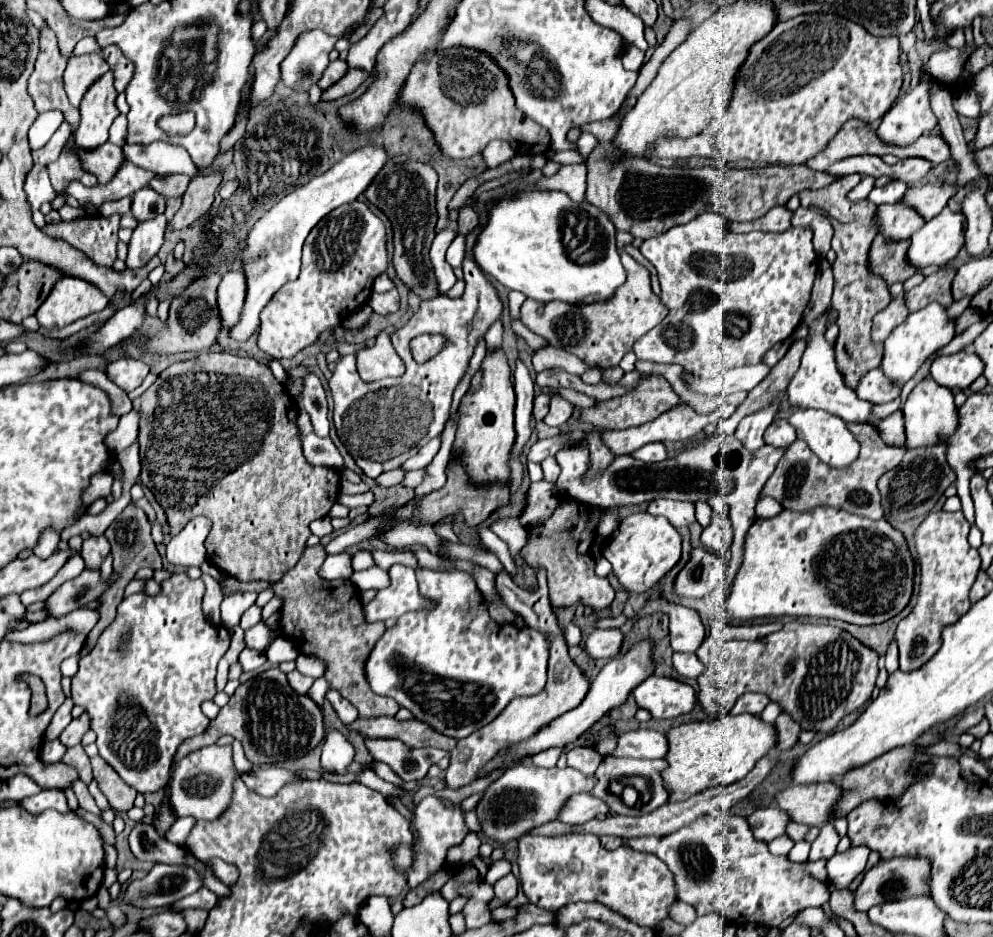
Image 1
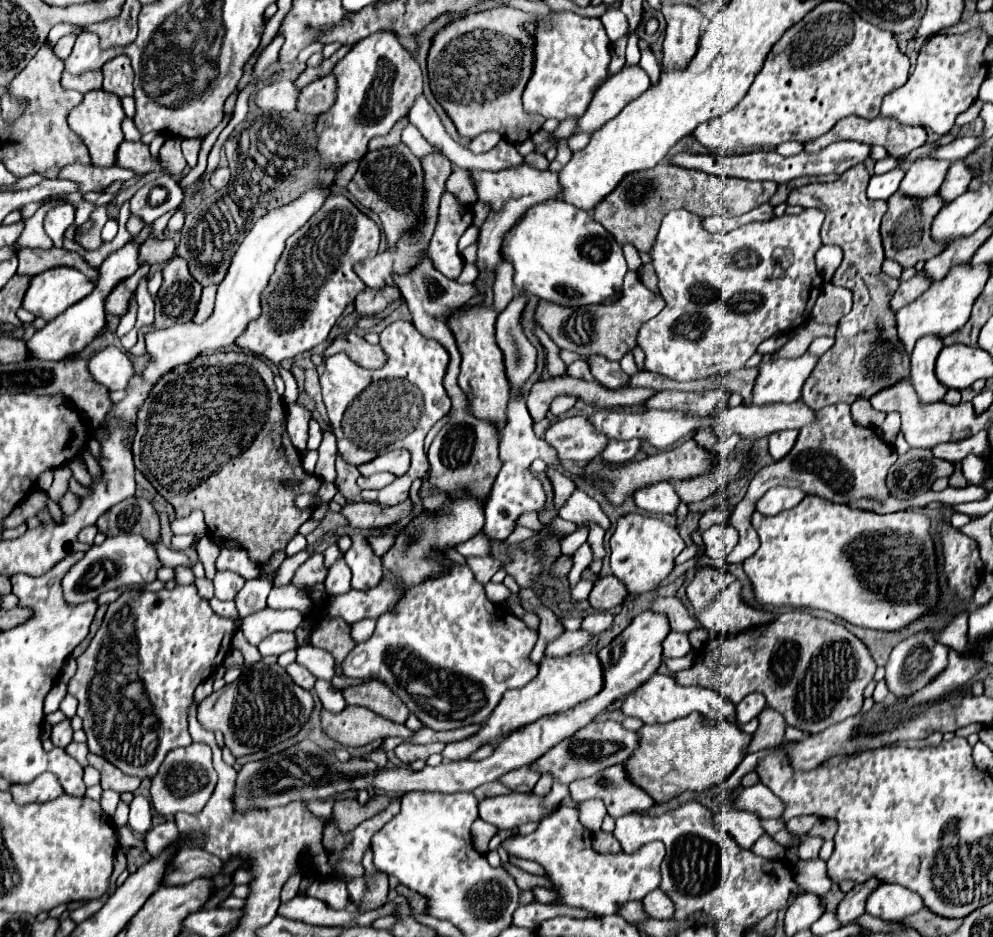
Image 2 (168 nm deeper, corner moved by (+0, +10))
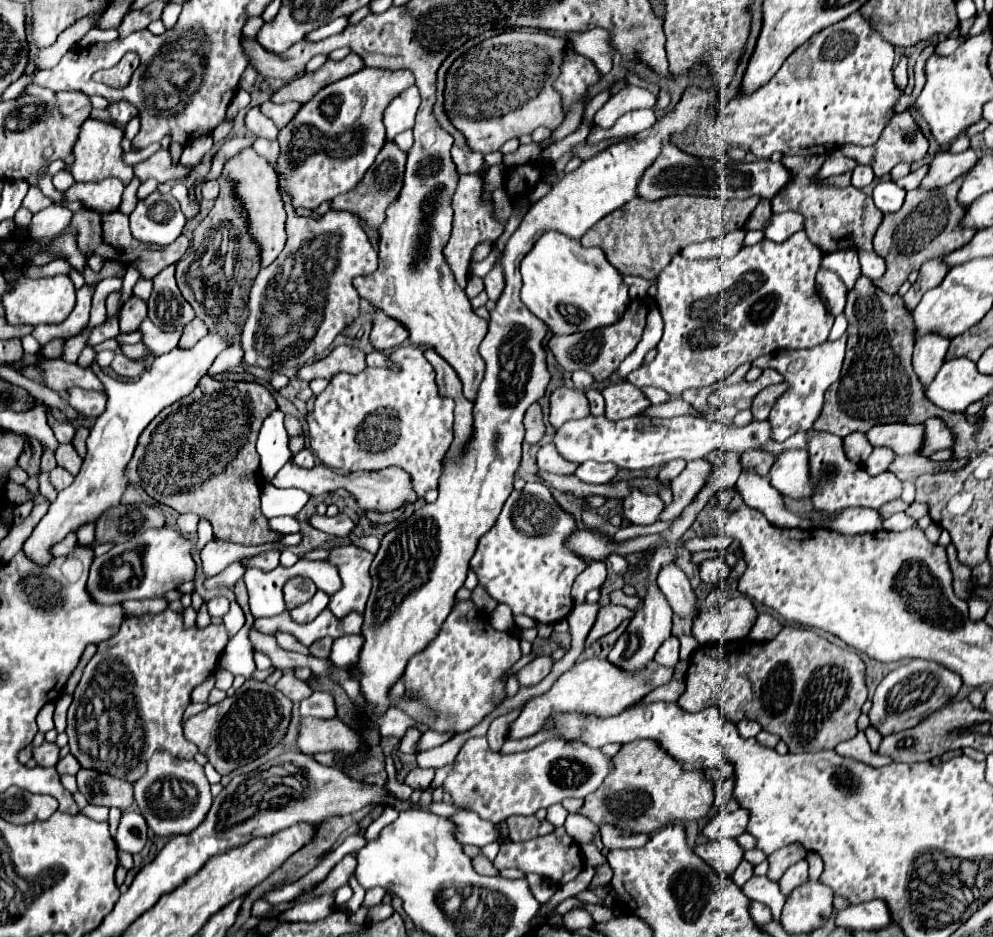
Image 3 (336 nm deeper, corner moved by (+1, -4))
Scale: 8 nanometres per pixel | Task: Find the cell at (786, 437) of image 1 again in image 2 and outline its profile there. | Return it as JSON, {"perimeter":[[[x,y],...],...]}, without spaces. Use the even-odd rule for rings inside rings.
{"perimeter":[[[784,430],[784,432],[776,432],[770,436],[770,454],[774,460],[780,460],[784,458],[790,448],[794,446],[796,442],[796,436],[798,436],[798,430]]]}

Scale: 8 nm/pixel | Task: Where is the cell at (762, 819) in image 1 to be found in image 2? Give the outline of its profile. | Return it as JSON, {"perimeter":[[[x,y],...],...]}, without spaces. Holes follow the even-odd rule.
{"perimeter":[[[730,810],[718,820],[718,828],[730,834],[742,848],[750,848],[764,834],[762,820],[756,812]]]}

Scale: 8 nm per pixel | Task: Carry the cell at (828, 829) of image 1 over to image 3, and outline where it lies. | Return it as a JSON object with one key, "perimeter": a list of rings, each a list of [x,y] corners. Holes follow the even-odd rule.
{"perimeter":[[[801,860],[801,862],[793,864],[793,866],[783,874],[783,878],[779,880],[779,888],[781,888],[781,892],[783,892],[785,896],[789,896],[789,894],[793,892],[793,888],[801,886],[805,880],[807,880],[807,862]]]}

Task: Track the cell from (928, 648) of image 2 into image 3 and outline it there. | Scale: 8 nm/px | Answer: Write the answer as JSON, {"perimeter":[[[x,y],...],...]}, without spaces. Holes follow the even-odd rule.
{"perimeter":[[[911,660],[911,662],[895,668],[877,686],[877,690],[873,694],[873,706],[869,710],[871,726],[875,726],[881,736],[897,734],[897,730],[917,726],[927,716],[931,716],[931,712],[945,706],[959,692],[961,684],[963,682],[961,682],[959,674],[947,670],[945,666],[941,666],[937,662]]]}

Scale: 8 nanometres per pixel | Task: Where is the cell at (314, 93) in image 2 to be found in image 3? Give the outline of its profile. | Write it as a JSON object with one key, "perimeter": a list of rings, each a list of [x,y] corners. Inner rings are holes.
{"perimeter":[[[263,102],[261,104],[261,112],[271,118],[275,122],[275,126],[283,128],[287,122],[291,122],[291,118],[295,116],[295,112],[299,110],[299,102],[283,102],[283,104],[273,104],[273,102]]]}

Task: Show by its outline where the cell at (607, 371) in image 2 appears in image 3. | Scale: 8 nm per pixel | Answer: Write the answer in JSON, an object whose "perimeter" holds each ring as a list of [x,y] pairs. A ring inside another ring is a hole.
{"perimeter":[[[617,382],[611,384],[603,390],[605,398],[605,416],[609,420],[621,420],[621,418],[631,418],[643,414],[651,402],[647,396],[641,392],[641,388],[631,386],[629,382]]]}

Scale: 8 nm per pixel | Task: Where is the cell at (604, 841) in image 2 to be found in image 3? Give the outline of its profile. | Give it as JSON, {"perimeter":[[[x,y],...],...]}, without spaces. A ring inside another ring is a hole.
{"perimeter":[[[609,864],[599,866],[599,868],[597,868],[595,878],[591,880],[591,886],[593,886],[593,888],[597,888],[597,886],[607,886],[607,884],[611,882],[611,876],[613,876],[613,870],[611,870],[611,866],[609,866]]]}

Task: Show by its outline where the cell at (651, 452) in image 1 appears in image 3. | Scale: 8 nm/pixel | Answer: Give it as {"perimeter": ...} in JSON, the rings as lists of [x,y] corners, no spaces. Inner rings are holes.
{"perimeter":[[[583,462],[575,476],[585,484],[607,484],[615,476],[617,468],[611,464],[595,464],[595,462]]]}

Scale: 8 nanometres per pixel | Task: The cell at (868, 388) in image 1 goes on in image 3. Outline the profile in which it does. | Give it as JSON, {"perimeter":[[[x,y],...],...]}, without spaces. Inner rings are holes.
{"perimeter":[[[883,424],[867,432],[873,448],[891,448],[895,454],[917,454],[923,444],[921,424]]]}

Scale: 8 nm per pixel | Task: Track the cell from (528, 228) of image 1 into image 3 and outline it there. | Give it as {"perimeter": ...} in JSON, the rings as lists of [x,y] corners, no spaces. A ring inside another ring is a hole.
{"perimeter":[[[543,234],[521,262],[521,302],[541,318],[551,334],[591,332],[615,324],[629,304],[623,276],[607,262],[603,250],[583,248],[577,240],[559,234]]]}

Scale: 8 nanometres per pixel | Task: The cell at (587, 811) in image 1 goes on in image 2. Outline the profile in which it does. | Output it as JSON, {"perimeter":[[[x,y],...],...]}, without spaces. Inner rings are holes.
{"perimeter":[[[512,792],[506,796],[486,798],[478,804],[478,810],[482,820],[492,822],[498,828],[518,828],[526,822],[538,822],[562,806],[562,802],[558,802],[552,808],[546,808],[544,798],[546,796],[534,792]]]}

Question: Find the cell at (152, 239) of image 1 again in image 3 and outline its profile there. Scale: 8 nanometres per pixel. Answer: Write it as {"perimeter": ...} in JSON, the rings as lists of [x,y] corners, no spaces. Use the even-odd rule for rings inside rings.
{"perimeter":[[[55,338],[55,340],[51,340],[49,344],[45,344],[41,348],[41,354],[45,354],[47,358],[59,358],[61,356],[61,350],[63,350],[63,340],[61,338]]]}

